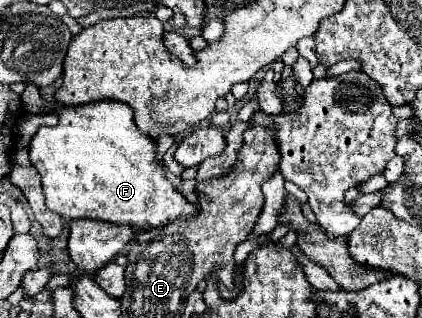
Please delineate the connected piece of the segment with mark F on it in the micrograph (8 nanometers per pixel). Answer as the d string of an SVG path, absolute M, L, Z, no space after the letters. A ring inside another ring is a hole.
M99 101L99 103L89 103L89 105L77 105L77 107L63 107L53 103L53 111L59 115L59 123L55 127L41 127L35 137L31 139L29 145L29 157L31 163L37 167L37 171L43 177L43 193L45 193L45 205L47 209L55 211L57 215L61 215L63 219L95 219L95 221L107 221L107 223L115 223L115 225L129 225L135 233L143 233L155 227L161 227L177 217L195 217L197 207L191 205L181 193L177 193L177 187L167 179L165 169L161 169L159 163L155 163L155 147L157 143L145 135L139 133L139 129L133 123L133 109L127 103L119 103L119 101Z

